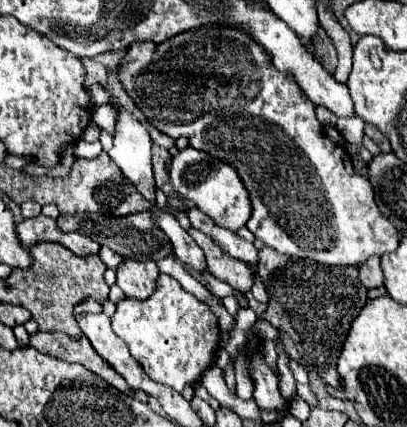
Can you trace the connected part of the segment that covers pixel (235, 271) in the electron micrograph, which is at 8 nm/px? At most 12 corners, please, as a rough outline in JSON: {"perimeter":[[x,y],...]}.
{"perimeter":[[189,229],[209,273],[239,291],[253,283],[249,265],[229,257],[209,235]]}

